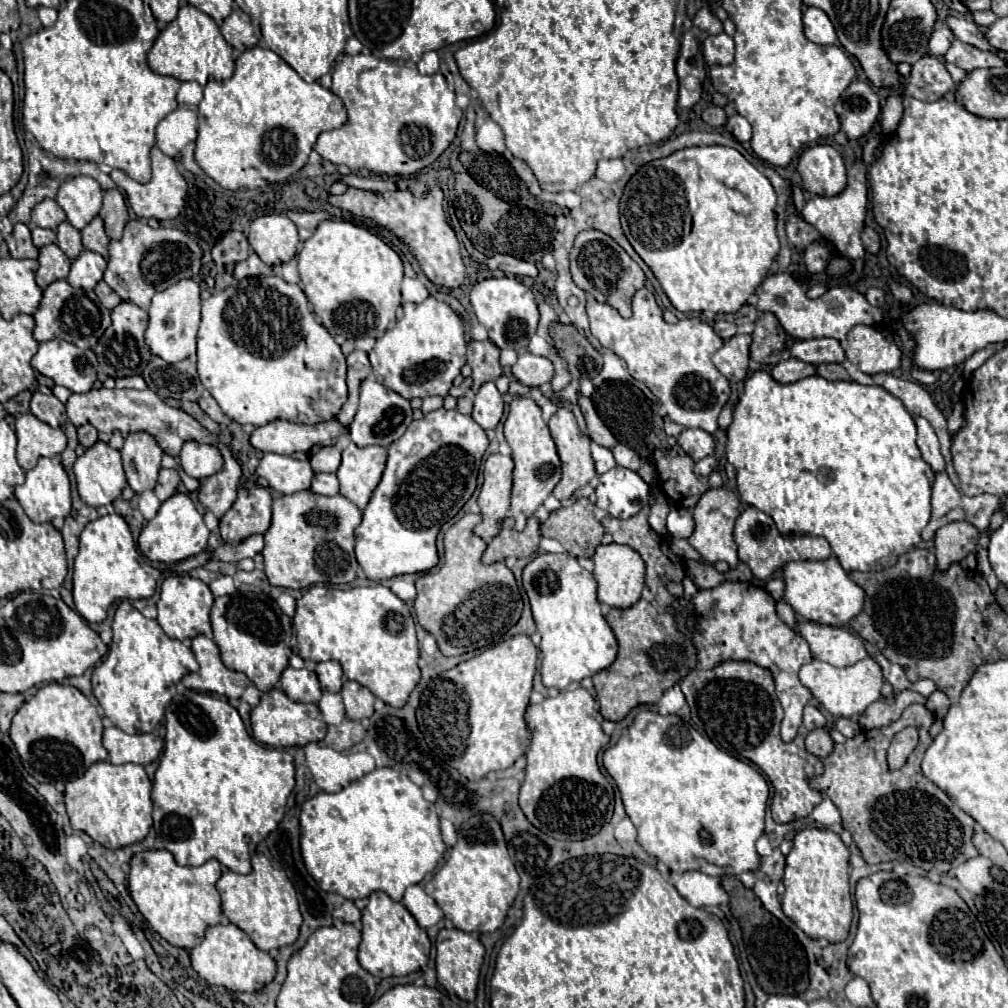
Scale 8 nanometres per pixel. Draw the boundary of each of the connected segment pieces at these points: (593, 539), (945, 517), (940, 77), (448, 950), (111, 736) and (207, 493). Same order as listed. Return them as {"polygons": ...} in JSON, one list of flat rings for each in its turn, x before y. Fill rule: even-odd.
{"polygons":[[[578,499,576,503,562,507,542,523,542,535,558,539,564,549,574,557,594,557,596,547,602,541,604,527,594,519,594,503]],[[942,471,936,475,936,481,932,485,932,517,922,531,922,539,930,541,940,527,952,521,968,521,984,531,990,523,992,513,1000,509,1000,503,1002,499,994,495,962,495,952,485,946,471]],[[924,55,920,61,916,61,912,65,910,81,908,81,904,93,910,97,916,97,920,101,938,101,942,95,946,95,954,87,956,87,956,83,952,81,950,73,946,71,942,57]],[[442,929,436,939,436,971,438,971,438,981,446,987,452,987,454,993,462,1001,474,1001,476,999,476,987,478,987,478,977,480,977,480,967,484,963,484,945,480,943,478,937,468,935,460,929]],[[110,727,104,731,104,747,114,765,122,763,148,765,154,759,158,759,164,747,164,739,154,733,128,735,118,727]],[[224,447,226,465,216,475,208,477,198,489,198,501,204,511,214,513,218,519,232,507,236,501,236,491,240,483,240,465,232,459,230,451]]]}

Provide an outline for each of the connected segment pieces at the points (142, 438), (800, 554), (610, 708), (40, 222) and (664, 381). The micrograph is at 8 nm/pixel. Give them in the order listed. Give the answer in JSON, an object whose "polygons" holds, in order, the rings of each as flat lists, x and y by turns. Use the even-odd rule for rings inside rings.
{"polygons":[[[130,433,120,449,122,463,126,471,126,479,134,493,142,495,144,491,152,491,158,481,162,449,148,433]],[[746,507,734,527,734,541,738,545,738,557,742,563,750,567,754,577,768,581,776,571,780,571,788,561,796,559,810,559,810,561,820,561,828,559,832,549,824,537,812,537,812,535,782,535,772,517,762,513,756,507]],[[640,599,628,609,612,609,606,615,606,621,612,627,620,649,616,661,592,677,604,719,622,721,638,705,656,705,664,691,678,685,696,669,696,645,692,643,692,637,678,629,678,623,668,611]],[[54,199,40,201,32,211,32,223,38,227,56,229,64,219,66,219,66,213,64,209,60,209,60,205]],[[640,289,634,295,634,313,630,319,622,319,616,309,608,307,606,303,598,303,592,297,588,297,586,309,592,335,602,343,602,347,612,349,626,361,630,375,642,381,658,397,674,423,698,427,706,433,714,433,718,429,716,421,720,409,730,397,730,381,710,361,724,341,708,323,696,317,686,317,676,325,666,323,662,319,662,309,648,289]]]}

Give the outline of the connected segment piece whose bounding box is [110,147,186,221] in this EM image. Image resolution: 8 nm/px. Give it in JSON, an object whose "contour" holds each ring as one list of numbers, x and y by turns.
{"contour":[[152,147,150,151,150,157,152,157,152,179,148,183,138,183,134,181,132,177,128,177,124,171,120,169,114,169,110,173,110,177,114,179,114,183,124,189,126,197,128,197,128,203,130,207,134,209,134,213,142,219,150,219,150,217,156,217,158,221,162,219,176,219,178,213,182,211,184,207,184,201,186,201,186,181,184,177,180,175,178,167,176,167,176,161,164,153,160,153,158,147]]}

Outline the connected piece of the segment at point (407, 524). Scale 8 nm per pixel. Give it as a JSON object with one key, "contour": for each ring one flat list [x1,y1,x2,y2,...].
{"contour":[[446,409,430,411,420,421,412,421,404,437,388,447,388,463,382,481,364,509,362,523,356,527,356,559,368,579,380,583,406,573,424,573,438,563,436,535,472,497,486,447,486,433,470,415]]}

